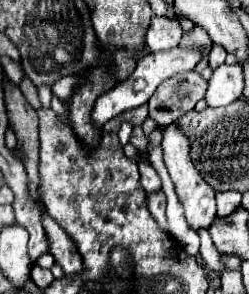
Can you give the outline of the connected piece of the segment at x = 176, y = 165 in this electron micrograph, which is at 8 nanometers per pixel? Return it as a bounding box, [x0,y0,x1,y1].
[163,123,215,231]

